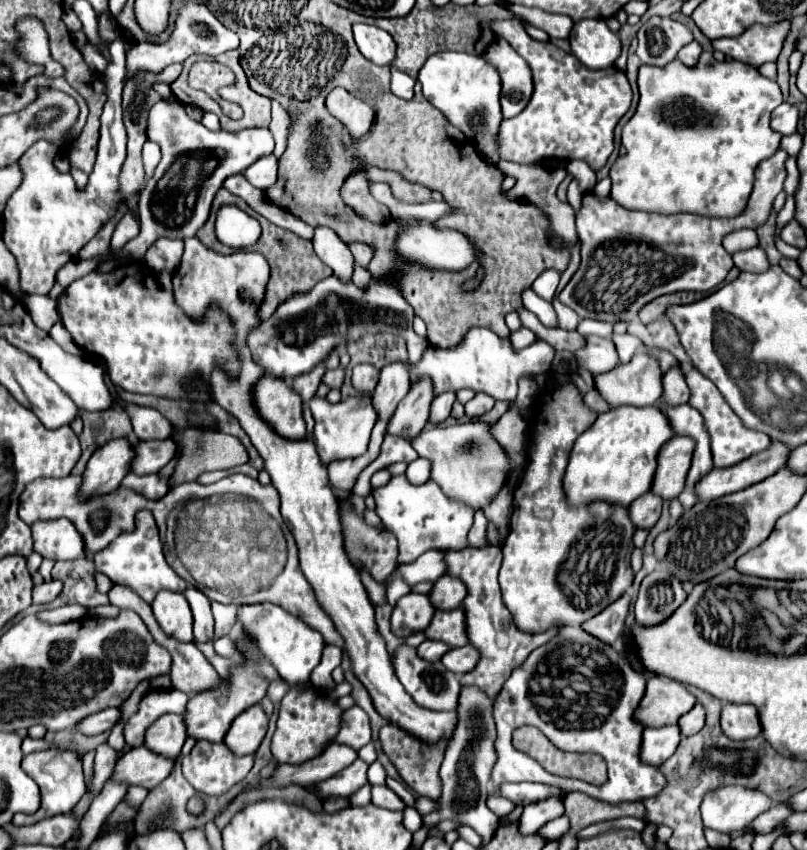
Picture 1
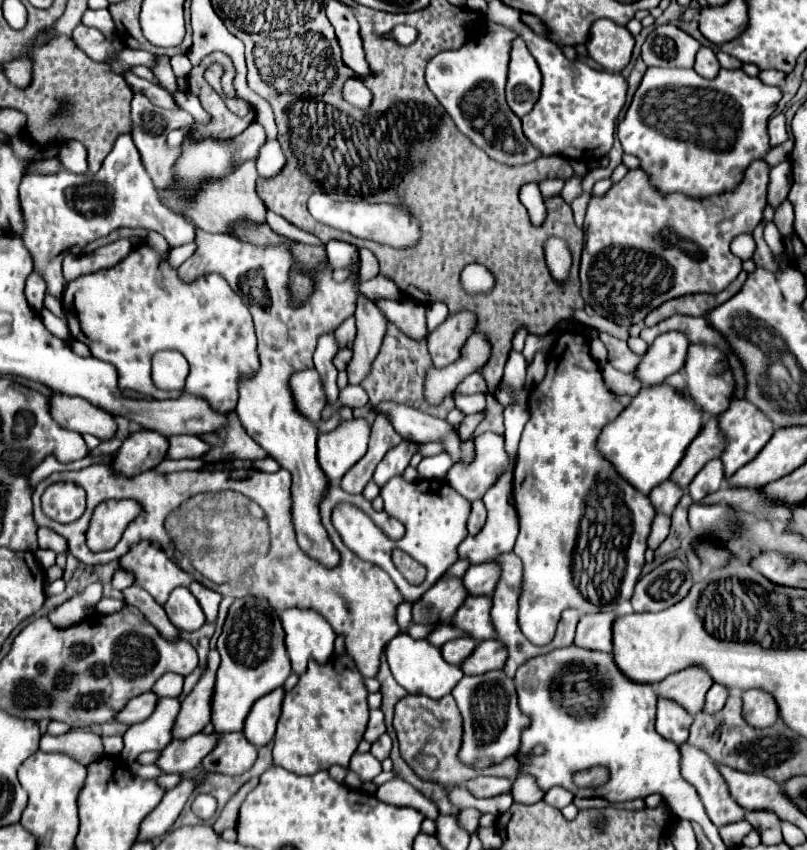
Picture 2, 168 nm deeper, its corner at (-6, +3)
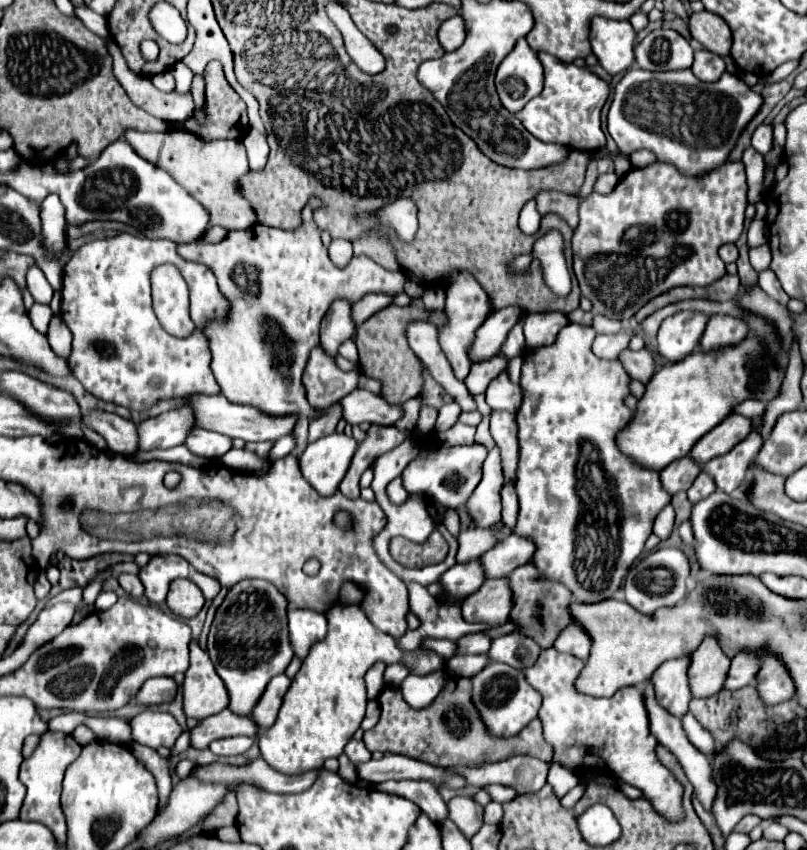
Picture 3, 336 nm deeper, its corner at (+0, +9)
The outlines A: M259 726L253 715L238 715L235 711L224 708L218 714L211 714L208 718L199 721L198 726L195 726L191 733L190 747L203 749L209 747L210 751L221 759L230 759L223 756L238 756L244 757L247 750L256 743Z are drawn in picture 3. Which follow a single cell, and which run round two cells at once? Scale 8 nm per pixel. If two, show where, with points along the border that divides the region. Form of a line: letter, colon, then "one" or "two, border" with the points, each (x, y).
A: two, border (255, 738), (246, 735), (232, 735), (214, 739), (209, 746)

